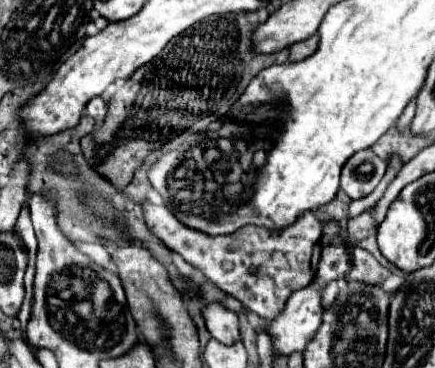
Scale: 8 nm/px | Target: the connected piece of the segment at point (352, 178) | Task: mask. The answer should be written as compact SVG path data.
M363 149L347 159L341 171L341 189L351 197L359 199L369 195L381 177L385 175L387 163L373 153L373 149Z

